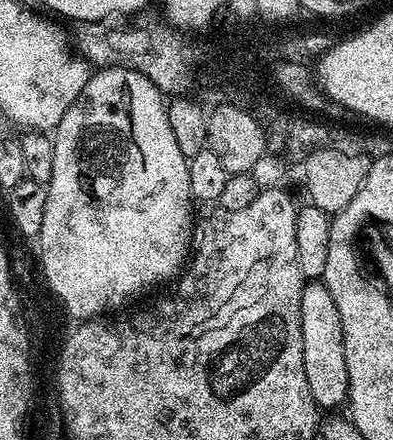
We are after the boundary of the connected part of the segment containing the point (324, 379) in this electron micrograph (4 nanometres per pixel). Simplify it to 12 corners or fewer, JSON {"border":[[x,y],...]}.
{"border":[[325,283],[300,297],[304,377],[319,408],[347,402],[340,309]]}

